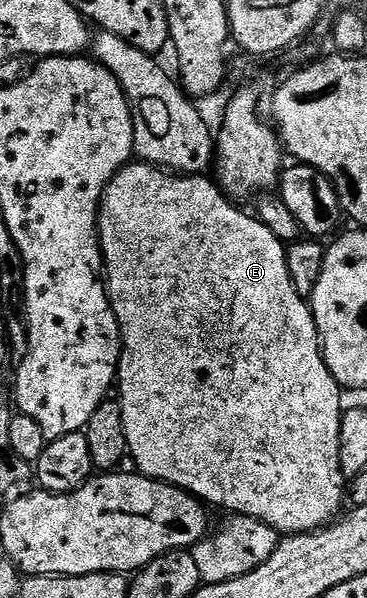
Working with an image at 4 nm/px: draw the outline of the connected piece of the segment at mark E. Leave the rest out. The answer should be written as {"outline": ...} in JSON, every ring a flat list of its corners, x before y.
{"outline":[[142,160,132,161,116,172,113,180,105,188,103,200,99,203,99,246,103,250,103,268,105,271,105,285,107,296,111,300,111,307,117,316,119,325,119,341,121,349,119,351,119,369,117,371,117,401,123,413,123,423,125,424,125,440,127,441,127,454,135,461,134,469,147,478,155,478,159,482,167,482,171,486,176,486,189,494,194,494,200,502,208,507,224,506,231,510,232,515,261,520,261,524,269,524,281,536,288,534,308,534,311,530,317,530,321,526,328,525,340,517,341,511,345,506,345,479,341,468,341,456,339,455,339,437,341,436,341,420,345,413,343,406,344,391,339,382,331,375,329,368,323,359,323,347,319,344,319,333,315,318,311,314,311,307,308,299,297,292,293,284,293,276,289,276,289,264,287,263,287,246,265,224,260,222,254,213,246,214,243,210,238,210,236,203,223,193,222,189,210,177,207,176,184,176,174,172,168,172,160,167,152,166]]}

